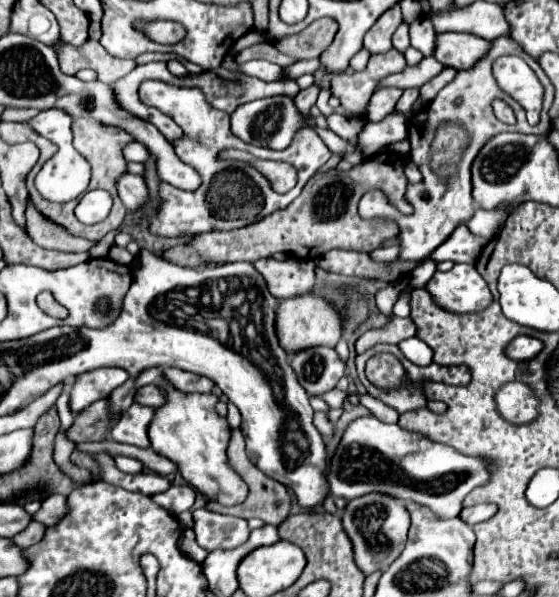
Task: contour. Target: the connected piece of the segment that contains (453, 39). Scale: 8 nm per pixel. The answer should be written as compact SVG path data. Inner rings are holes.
M441 32L437 34L437 48L433 58L443 66L453 66L457 70L471 68L475 60L479 60L489 50L489 42L477 38L473 34L457 34L457 32Z

